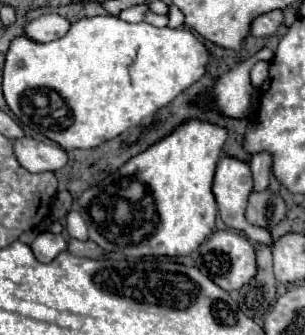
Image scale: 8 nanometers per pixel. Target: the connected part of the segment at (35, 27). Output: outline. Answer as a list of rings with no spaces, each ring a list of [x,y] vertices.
[[[45,14],[31,20],[25,28],[25,34],[35,42],[51,42],[67,34],[71,22],[59,14]]]

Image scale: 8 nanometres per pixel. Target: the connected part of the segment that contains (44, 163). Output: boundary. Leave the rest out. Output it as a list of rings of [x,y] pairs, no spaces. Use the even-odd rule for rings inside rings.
[[[29,136],[15,140],[15,154],[19,164],[33,174],[57,172],[67,164],[67,152],[63,148],[43,144]]]

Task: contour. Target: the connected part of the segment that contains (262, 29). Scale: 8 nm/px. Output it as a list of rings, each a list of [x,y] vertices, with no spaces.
[[[273,10],[273,12],[261,14],[261,16],[257,16],[253,20],[251,34],[253,36],[271,36],[271,34],[277,34],[281,24],[283,24],[283,12],[281,10]]]

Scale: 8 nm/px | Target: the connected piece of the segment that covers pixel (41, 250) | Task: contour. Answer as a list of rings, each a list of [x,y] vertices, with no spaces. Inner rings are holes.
[[[41,232],[35,242],[31,244],[31,250],[39,262],[51,262],[59,252],[67,250],[67,242],[61,234],[51,234],[51,232]]]

